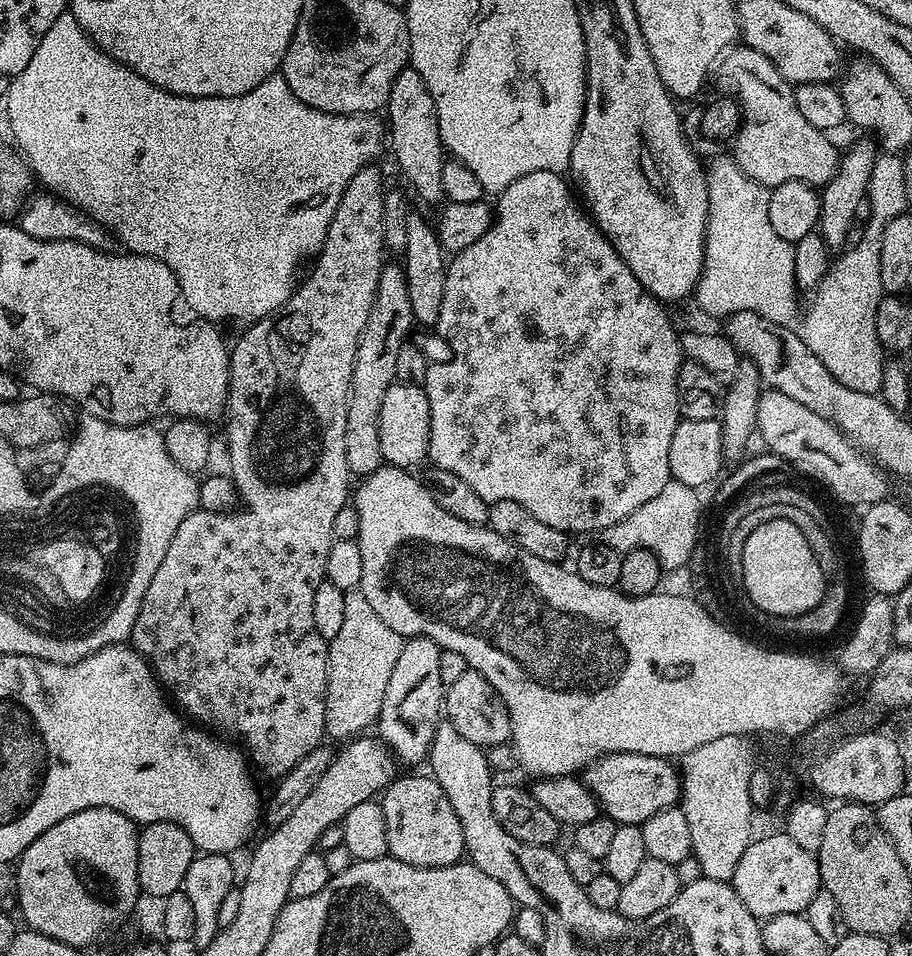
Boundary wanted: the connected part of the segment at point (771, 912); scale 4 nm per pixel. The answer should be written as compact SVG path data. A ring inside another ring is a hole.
M783 830L761 840L760 837L753 839L746 854L738 858L738 870L734 870L730 883L738 898L742 898L742 906L761 922L778 914L807 913L814 894L822 890L820 863L815 855L802 850Z

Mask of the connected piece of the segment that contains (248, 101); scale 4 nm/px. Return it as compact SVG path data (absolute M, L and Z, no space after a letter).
M66 10L58 18L54 18L54 26L46 30L42 42L38 42L38 50L34 50L34 58L30 58L26 70L11 77L8 88L8 128L16 139L19 155L25 164L32 169L37 181L45 184L49 193L63 200L71 201L86 214L106 227L117 241L125 244L129 253L137 256L153 256L162 262L174 274L186 302L198 310L207 320L244 320L255 322L271 312L278 312L284 303L292 297L298 284L296 271L300 263L313 254L319 253L324 245L328 224L334 218L334 210L338 210L338 202L344 196L346 186L358 170L369 167L372 160L386 144L386 128L376 121L372 114L343 116L333 112L323 112L321 108L311 108L303 104L290 90L283 74L266 78L254 90L237 96L180 96L177 92L167 92L142 78L132 69L119 64L108 55L100 45L92 41L84 27L76 21L74 14Z

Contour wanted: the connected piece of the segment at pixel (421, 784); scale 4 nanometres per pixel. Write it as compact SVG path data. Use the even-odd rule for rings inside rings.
M431 775L404 776L392 781L382 793L386 814L388 855L415 868L441 868L461 863L465 855L462 822L450 806L450 798Z

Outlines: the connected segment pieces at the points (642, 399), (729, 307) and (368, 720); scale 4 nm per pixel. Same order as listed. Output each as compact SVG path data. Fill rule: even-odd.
M538 170L534 174L526 174L526 178L518 178L518 182L510 182L510 186L506 186L506 190L495 197L494 219L486 234L482 234L474 246L466 246L466 250L455 253L447 261L446 290L442 290L442 311L438 314L434 332L448 343L452 357L437 364L436 361L429 363L426 378L422 381L424 393L430 402L427 459L432 468L458 474L458 478L465 480L489 505L503 500L518 502L518 506L526 506L534 518L554 526L554 530L569 534L600 534L614 526L614 522L622 522L622 518L634 514L634 510L650 502L650 498L662 494L662 486L672 479L670 442L682 419L676 385L682 353L678 331L664 309L667 307L645 290L638 278L634 278L630 266L622 262L612 243L593 224L591 216L574 195L569 181L564 179L561 173Z
M728 154L716 156L712 161L707 161L704 177L706 178L706 190L708 191L708 225L706 226L706 234L704 235L704 269L700 275L700 281L696 283L694 301L696 300L697 306L708 316L727 318L739 312L753 312L770 322L792 328L796 320L796 316L792 311L796 308L796 296L798 297L796 279L794 278L794 250L792 249L792 244L786 242L786 238L778 238L778 233L775 232L774 226L770 226L769 189L759 184L758 181L751 180L749 176L744 175L744 171L736 165L736 161Z
M359 590L345 592L346 611L342 627L328 645L328 689L326 690L325 733L339 742L347 742L377 723L382 710L382 697L390 674L402 654L405 637L399 636L366 602L366 594Z

